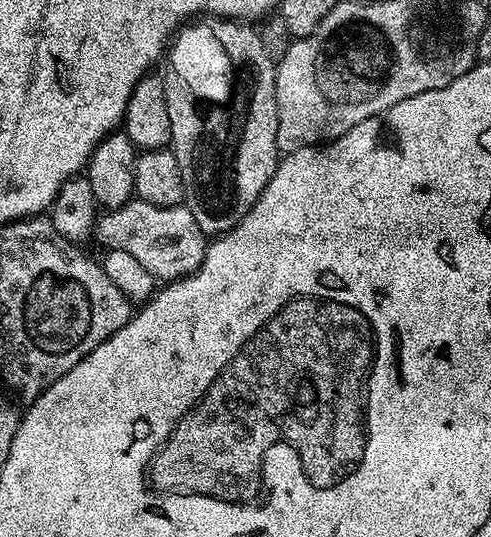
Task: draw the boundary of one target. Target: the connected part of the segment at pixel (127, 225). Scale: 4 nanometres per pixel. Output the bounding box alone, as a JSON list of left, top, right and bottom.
[96,197,208,281]

